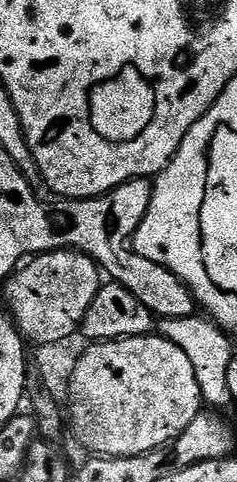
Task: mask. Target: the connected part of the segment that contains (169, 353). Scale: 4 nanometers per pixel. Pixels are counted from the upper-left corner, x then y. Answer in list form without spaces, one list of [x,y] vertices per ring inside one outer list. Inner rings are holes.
[[[156,333],[145,335],[143,338],[116,338],[114,342],[93,342],[82,354],[77,366],[74,368],[74,376],[70,380],[67,395],[69,412],[67,408],[67,422],[73,425],[72,437],[86,446],[93,456],[103,458],[130,458],[140,454],[149,454],[153,450],[168,447],[174,439],[177,439],[195,420],[195,416],[202,413],[203,401],[200,394],[199,381],[195,378],[195,369],[191,366],[183,349],[176,347],[169,339],[158,336]]]

